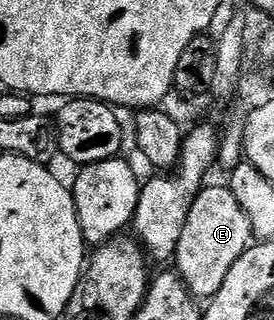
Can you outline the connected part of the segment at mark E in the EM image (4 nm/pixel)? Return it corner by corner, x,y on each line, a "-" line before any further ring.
204,186
193,201
193,209
189,209
189,221
185,221
185,229
181,233
181,241
177,241
173,260
179,278
199,301
209,301
219,292
221,285
225,285
225,277
229,277
229,269
237,265
237,257
245,254
253,243
249,217
245,209
237,205
237,197
233,197
230,186
211,186

